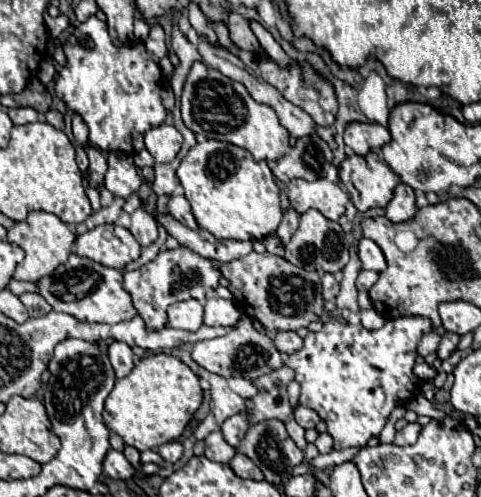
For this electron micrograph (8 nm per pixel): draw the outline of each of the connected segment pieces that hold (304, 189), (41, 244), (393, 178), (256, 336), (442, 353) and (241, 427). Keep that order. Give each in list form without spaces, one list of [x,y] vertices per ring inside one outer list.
[[[293,179],[287,183],[287,197],[291,207],[299,215],[303,215],[309,209],[317,209],[331,221],[339,221],[349,201],[341,185],[331,183],[327,179],[317,179],[311,183],[303,179]]]
[[[33,211],[33,213],[29,213],[29,217],[25,221],[19,221],[13,225],[13,229],[9,229],[7,241],[17,243],[25,251],[25,259],[17,265],[13,279],[17,279],[17,281],[39,281],[45,275],[49,275],[49,271],[57,269],[61,263],[67,263],[75,235],[53,213]]]
[[[369,153],[365,157],[347,157],[341,163],[339,177],[351,203],[361,213],[371,207],[385,207],[389,199],[393,199],[393,187],[397,187],[401,181],[399,175],[391,171],[377,153]]]
[[[241,317],[237,327],[233,327],[227,335],[211,339],[211,341],[201,341],[193,347],[191,357],[197,365],[205,367],[211,373],[217,373],[221,377],[245,377],[253,379],[259,375],[265,375],[269,371],[275,371],[277,367],[283,367],[281,353],[275,349],[273,341],[265,335],[255,331],[253,323],[249,317]]]
[[[445,333],[443,339],[441,339],[441,343],[439,343],[439,349],[437,349],[437,351],[439,351],[439,357],[441,357],[441,359],[449,359],[449,355],[457,349],[459,339],[461,339],[461,335]]]
[[[239,413],[239,415],[233,415],[229,417],[223,427],[221,427],[221,433],[225,437],[225,441],[231,445],[231,447],[239,447],[241,439],[245,437],[245,431],[249,429],[249,423],[247,423],[247,413]]]

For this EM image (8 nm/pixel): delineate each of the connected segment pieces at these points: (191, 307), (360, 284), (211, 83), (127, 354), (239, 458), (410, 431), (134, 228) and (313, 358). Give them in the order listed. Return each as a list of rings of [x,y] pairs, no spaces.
[[[197,299],[173,303],[167,313],[169,313],[167,327],[197,331],[203,325],[203,303]]]
[[[361,271],[357,277],[357,289],[369,289],[379,279],[379,273],[375,271]]]
[[[195,63],[185,81],[181,115],[193,133],[205,133],[209,137],[211,131],[219,141],[247,149],[255,161],[277,161],[289,151],[289,133],[279,123],[275,111],[267,105],[255,103],[241,83],[231,81],[219,71],[207,71],[203,63]]]
[[[113,341],[109,345],[109,359],[111,359],[111,365],[113,365],[117,377],[129,375],[135,365],[135,355],[133,355],[131,347],[125,343],[119,343],[119,341]]]
[[[235,453],[235,457],[229,461],[229,465],[233,467],[235,475],[241,479],[255,479],[255,481],[263,479],[263,473],[259,471],[259,467],[245,453]]]
[[[409,423],[405,429],[397,431],[397,437],[395,437],[395,443],[397,445],[413,445],[421,433],[421,425],[419,423]]]
[[[143,207],[135,209],[135,213],[131,215],[129,231],[143,247],[149,247],[153,241],[157,241],[157,223]]]
[[[397,317],[387,319],[381,329],[367,331],[361,323],[341,323],[329,319],[319,333],[309,333],[303,341],[303,349],[289,355],[285,365],[295,371],[295,381],[301,385],[299,405],[315,409],[321,421],[327,425],[327,433],[333,437],[333,449],[365,447],[367,441],[381,433],[389,413],[395,405],[405,405],[421,393],[421,379],[413,373],[417,359],[417,345],[425,333],[433,331],[433,325],[425,317]]]

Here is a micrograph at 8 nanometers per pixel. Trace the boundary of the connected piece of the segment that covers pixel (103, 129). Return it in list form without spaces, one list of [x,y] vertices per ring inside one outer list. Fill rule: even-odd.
[[[89,17],[81,23],[65,41],[63,45],[67,63],[63,65],[57,81],[55,91],[65,101],[69,109],[75,109],[89,127],[89,143],[101,151],[125,151],[125,153],[139,153],[143,145],[143,135],[151,127],[159,127],[165,121],[165,107],[161,103],[161,69],[155,61],[149,59],[143,43],[131,47],[115,47],[107,33],[107,25],[97,17]]]

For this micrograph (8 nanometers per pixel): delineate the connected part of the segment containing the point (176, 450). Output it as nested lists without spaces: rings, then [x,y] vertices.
[[[169,441],[169,443],[161,445],[161,447],[157,449],[157,453],[159,453],[167,463],[175,463],[175,461],[179,461],[179,457],[181,457],[181,453],[183,453],[183,445],[181,445],[179,441]]]

